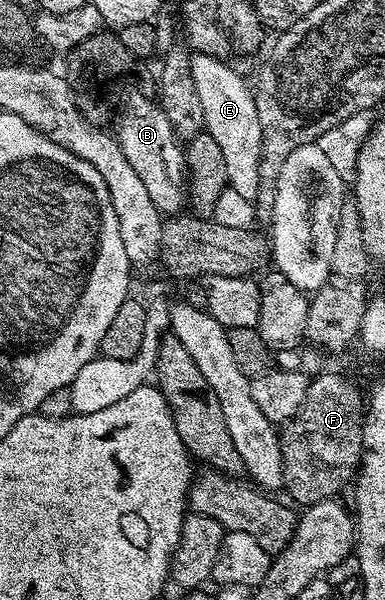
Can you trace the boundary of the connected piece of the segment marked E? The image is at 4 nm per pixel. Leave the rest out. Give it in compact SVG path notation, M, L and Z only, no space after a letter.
M192 55L194 86L198 88L198 98L202 101L204 130L218 141L222 148L222 158L226 160L228 186L242 193L242 197L255 200L260 187L258 165L262 153L262 125L258 125L258 109L255 94L244 84L239 73L223 63L224 59L215 55Z

